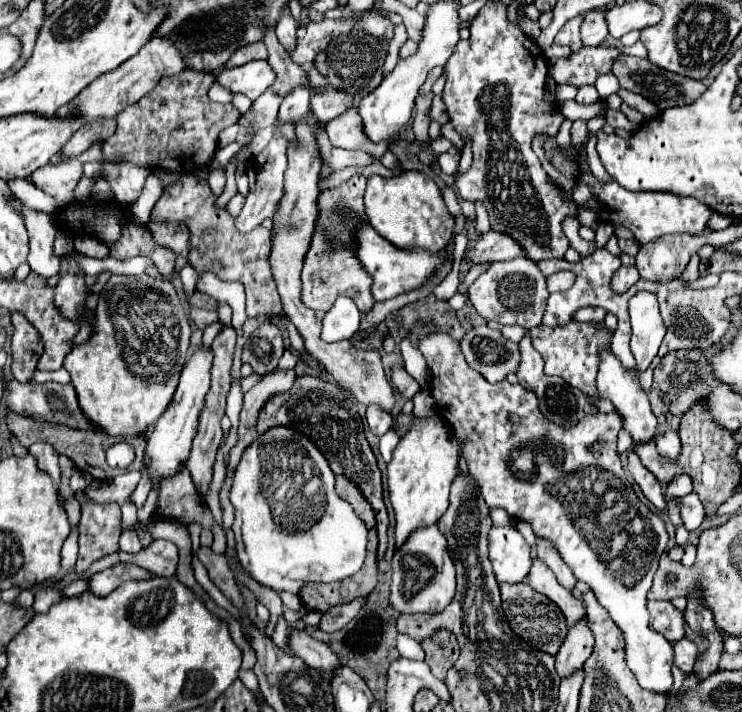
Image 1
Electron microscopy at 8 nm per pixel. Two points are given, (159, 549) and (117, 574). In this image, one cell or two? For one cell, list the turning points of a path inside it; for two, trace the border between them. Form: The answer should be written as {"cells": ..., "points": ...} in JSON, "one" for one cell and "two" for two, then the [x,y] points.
{"cells":"two","points":[[91,577],[95,576],[95,573],[100,573],[118,562],[138,565],[150,571],[150,574],[154,576]]}

